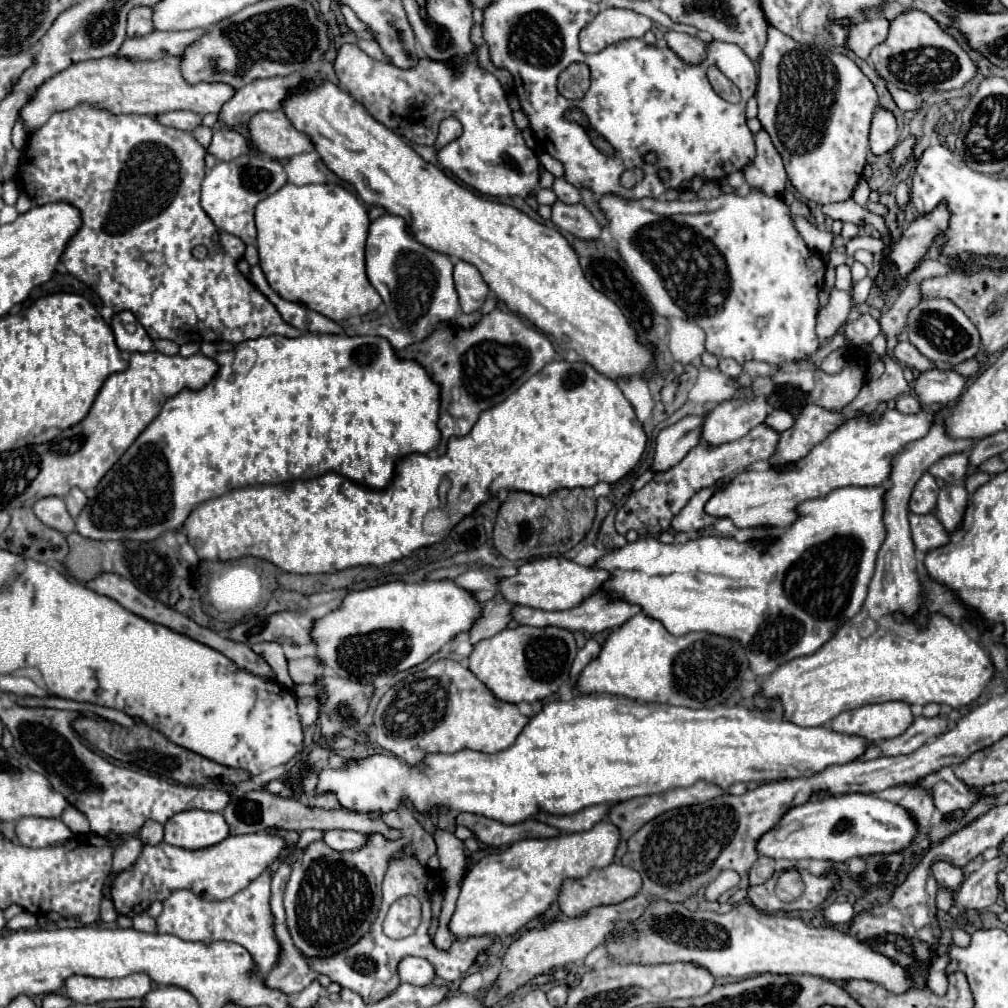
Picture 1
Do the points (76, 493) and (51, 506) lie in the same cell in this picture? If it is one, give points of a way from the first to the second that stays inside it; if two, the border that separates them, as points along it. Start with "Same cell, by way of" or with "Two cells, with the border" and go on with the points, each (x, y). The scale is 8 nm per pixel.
Two cells, with the border (64, 498), (65, 505), (67, 506), (67, 511), (69, 512), (69, 515), (71, 515), (71, 517), (75, 520)

